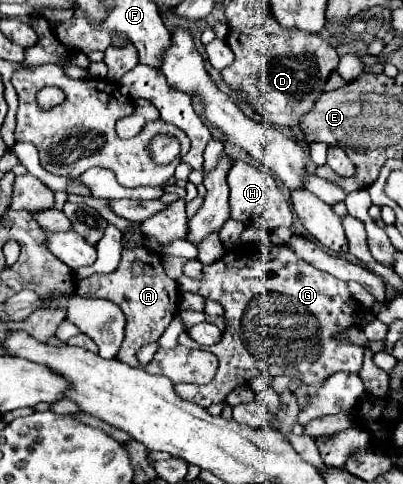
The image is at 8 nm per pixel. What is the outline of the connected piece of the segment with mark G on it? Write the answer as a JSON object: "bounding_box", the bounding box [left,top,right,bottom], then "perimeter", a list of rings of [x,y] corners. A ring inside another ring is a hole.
{"bounding_box":[175,242,363,408],"perimeter":[[[267,242],[267,256],[257,257],[257,248],[255,245],[250,245],[249,251],[241,249],[241,251],[230,252],[227,258],[225,256],[213,264],[204,265],[203,278],[199,280],[189,278],[184,274],[177,280],[177,284],[183,292],[199,292],[201,296],[217,300],[225,308],[225,324],[227,324],[221,340],[213,346],[199,346],[189,336],[189,332],[181,332],[179,344],[188,348],[205,348],[205,350],[213,352],[219,360],[219,370],[209,384],[205,384],[205,386],[177,384],[175,386],[175,392],[183,400],[199,404],[203,408],[209,408],[211,404],[217,404],[217,402],[225,402],[225,398],[231,390],[235,390],[239,386],[247,386],[263,370],[267,370],[271,376],[281,376],[281,374],[297,376],[305,384],[317,384],[339,370],[345,370],[345,372],[361,370],[363,346],[355,346],[355,344],[343,342],[339,338],[339,332],[353,326],[353,314],[359,312],[359,308],[355,308],[357,302],[353,300],[353,296],[347,290],[347,282],[337,280],[335,276],[313,268],[305,260],[299,260],[295,256],[295,252],[291,252],[291,248],[277,246],[273,242]],[[222,262],[227,262],[227,270],[222,270]],[[253,296],[255,296],[255,306],[259,304],[259,308],[263,308],[263,316],[251,316],[253,320],[247,320],[247,326],[245,326],[245,324],[241,324],[241,318],[243,318],[249,302],[253,302]]]}

